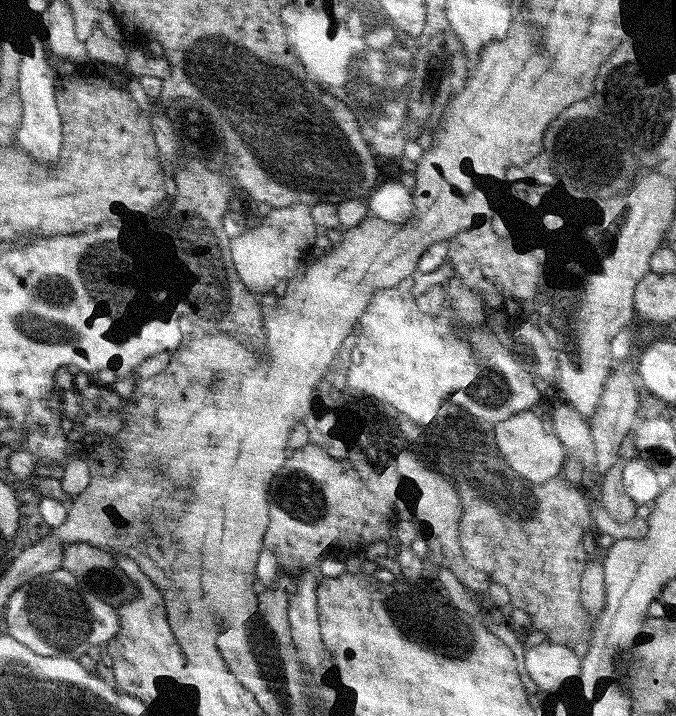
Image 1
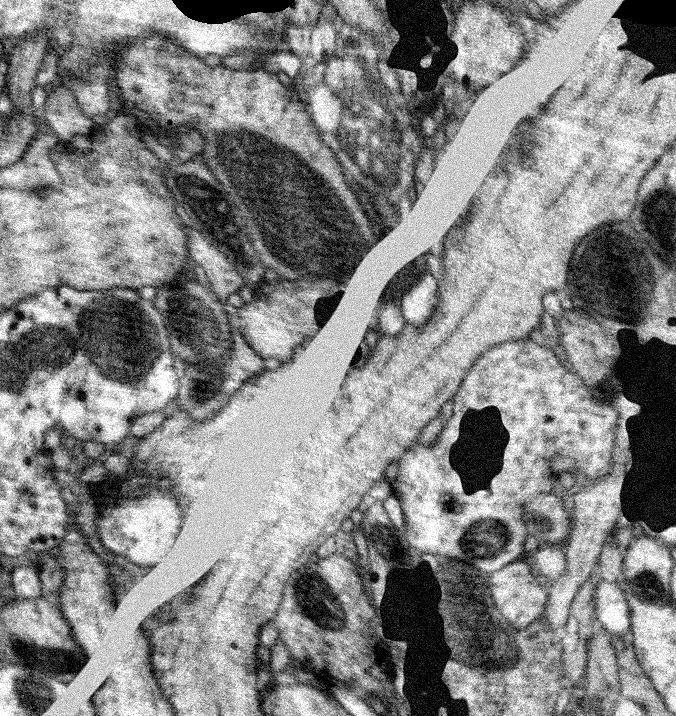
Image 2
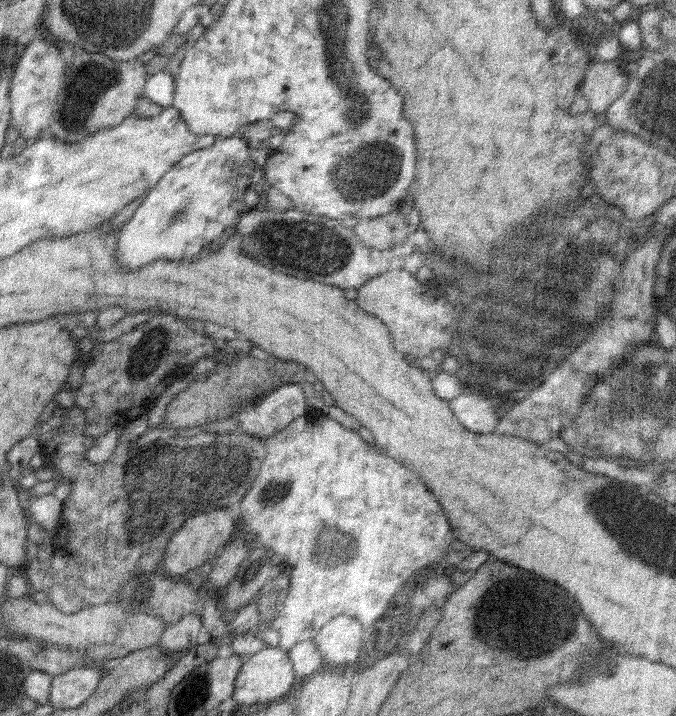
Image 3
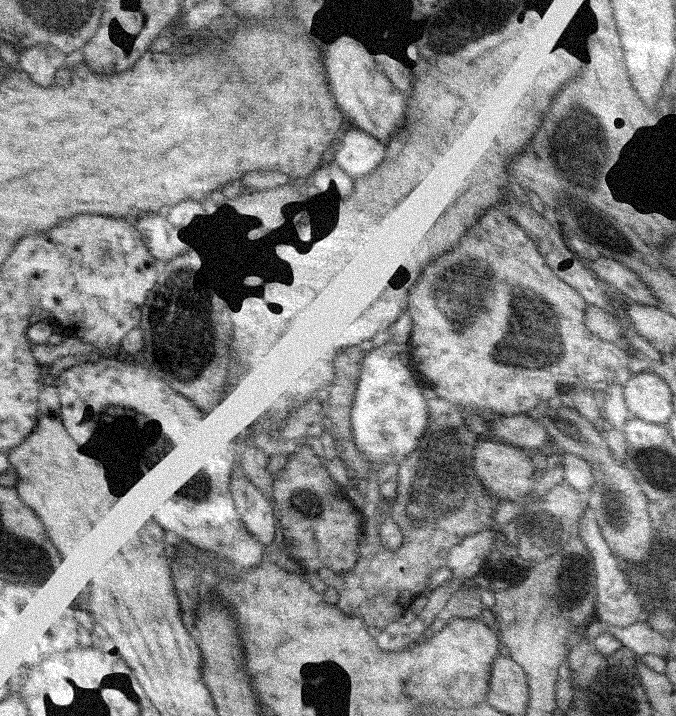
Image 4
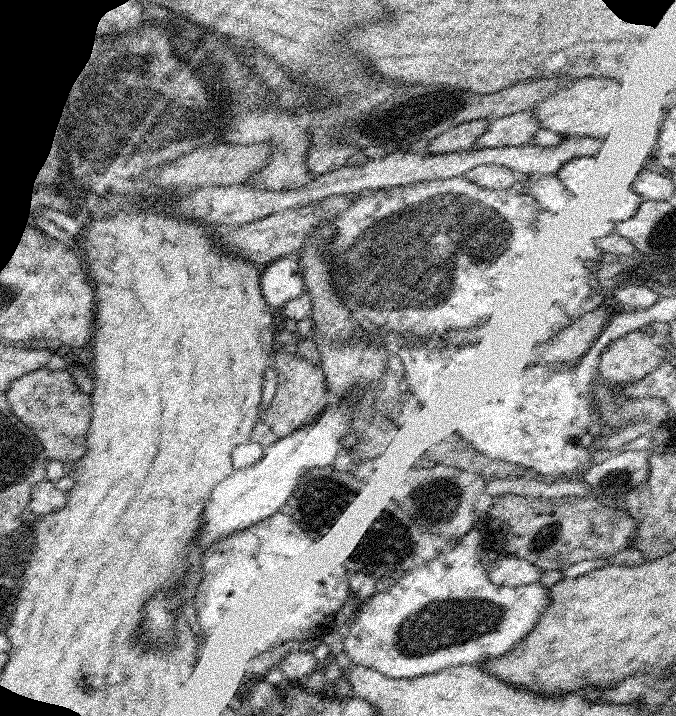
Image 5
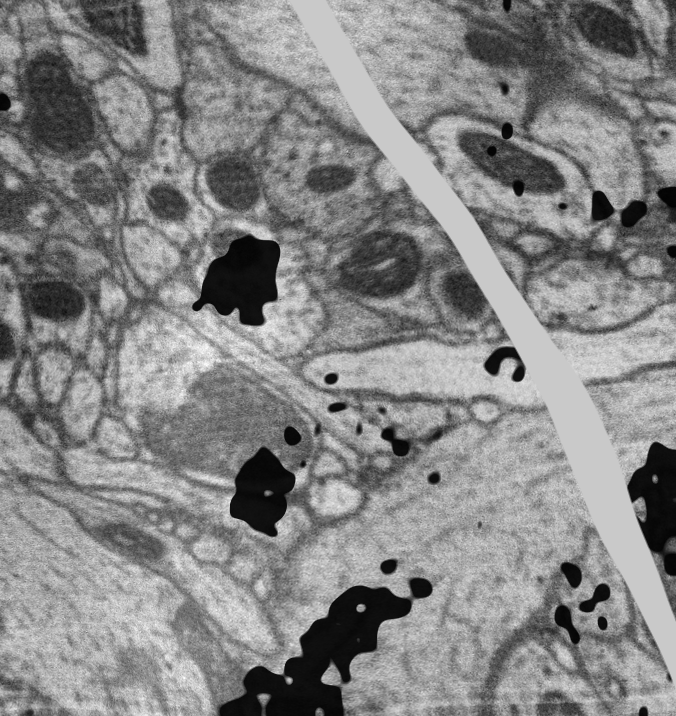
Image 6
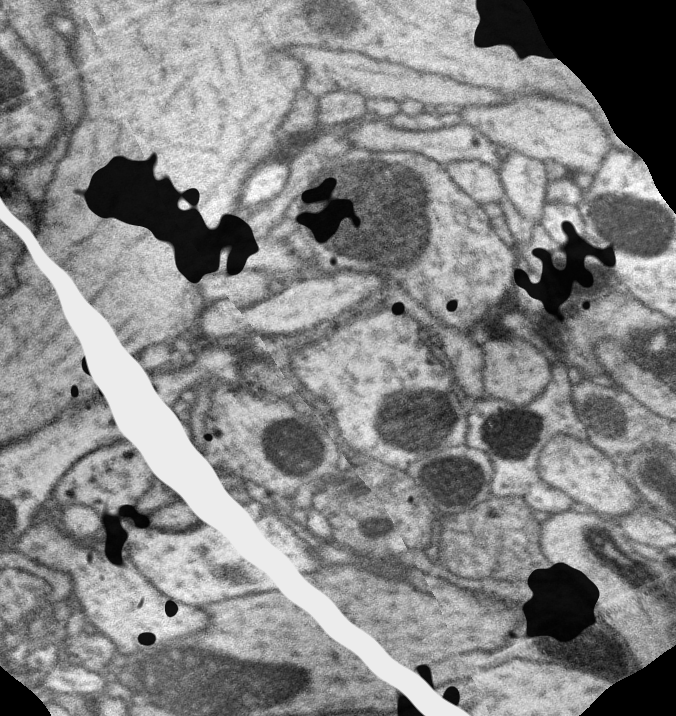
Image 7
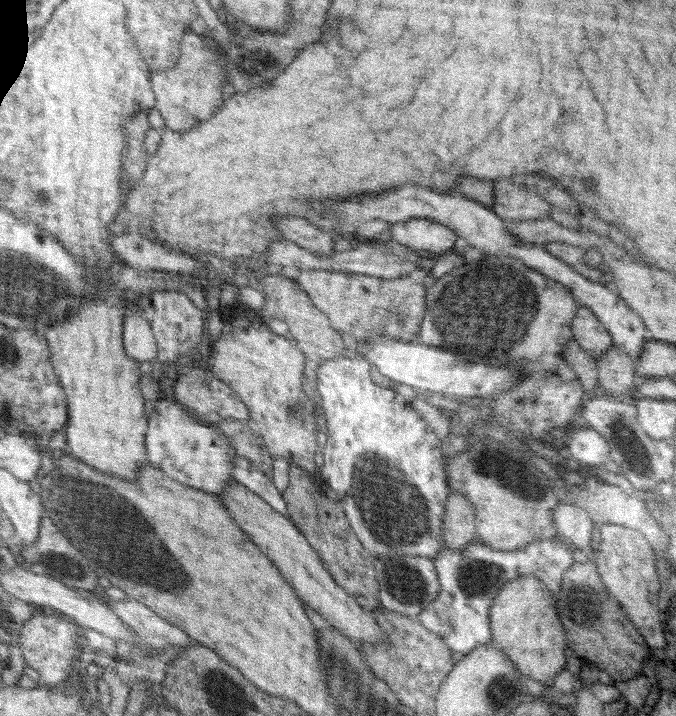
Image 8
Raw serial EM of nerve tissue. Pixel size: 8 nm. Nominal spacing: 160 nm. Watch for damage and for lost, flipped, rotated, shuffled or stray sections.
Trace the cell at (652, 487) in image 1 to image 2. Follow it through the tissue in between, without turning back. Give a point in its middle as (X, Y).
(612, 608)

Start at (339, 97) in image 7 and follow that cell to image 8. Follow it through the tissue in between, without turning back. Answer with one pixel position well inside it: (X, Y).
(513, 205)

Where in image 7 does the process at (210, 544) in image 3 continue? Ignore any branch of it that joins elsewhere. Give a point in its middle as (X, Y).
(515, 369)

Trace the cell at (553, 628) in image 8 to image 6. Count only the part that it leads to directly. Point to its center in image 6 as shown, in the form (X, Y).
(126, 109)

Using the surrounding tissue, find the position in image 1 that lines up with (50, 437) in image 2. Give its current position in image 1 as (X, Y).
(62, 375)

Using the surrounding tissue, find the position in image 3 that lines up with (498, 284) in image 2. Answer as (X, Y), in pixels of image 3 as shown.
(500, 502)

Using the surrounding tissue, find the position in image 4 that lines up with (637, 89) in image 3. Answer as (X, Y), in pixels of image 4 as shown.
(50, 16)

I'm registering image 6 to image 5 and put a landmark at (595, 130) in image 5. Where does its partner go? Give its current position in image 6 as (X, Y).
(1, 401)

